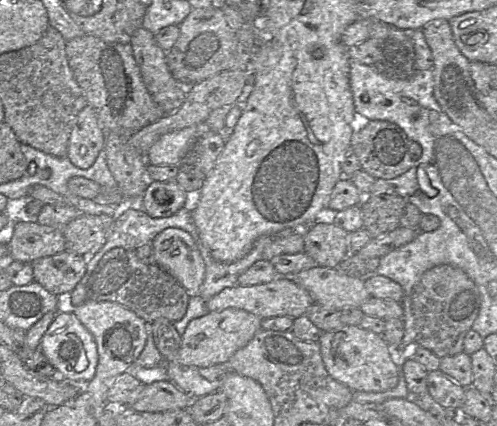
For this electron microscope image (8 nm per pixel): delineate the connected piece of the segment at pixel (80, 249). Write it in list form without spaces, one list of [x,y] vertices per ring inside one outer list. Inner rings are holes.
[[[80,213],[63,229],[66,250],[85,258],[94,255],[106,243],[107,234],[98,223],[97,215]]]

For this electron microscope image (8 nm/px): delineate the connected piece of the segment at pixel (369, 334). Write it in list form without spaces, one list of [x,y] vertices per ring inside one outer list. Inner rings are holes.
[[[344,325],[323,332],[319,339],[321,357],[332,378],[352,391],[384,392],[395,388],[399,380],[402,349],[393,349],[382,335],[359,326]]]

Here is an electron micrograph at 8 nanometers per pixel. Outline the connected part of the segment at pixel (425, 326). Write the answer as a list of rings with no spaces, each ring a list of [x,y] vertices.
[[[443,264],[427,270],[414,285],[412,292],[415,344],[431,351],[440,359],[462,353],[465,335],[477,318],[480,306],[480,292],[462,269]]]

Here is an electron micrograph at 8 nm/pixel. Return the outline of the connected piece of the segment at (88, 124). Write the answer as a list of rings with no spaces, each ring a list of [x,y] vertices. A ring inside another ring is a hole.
[[[86,105],[77,115],[72,127],[67,157],[78,168],[93,165],[105,145],[105,132],[100,127],[94,109]]]

